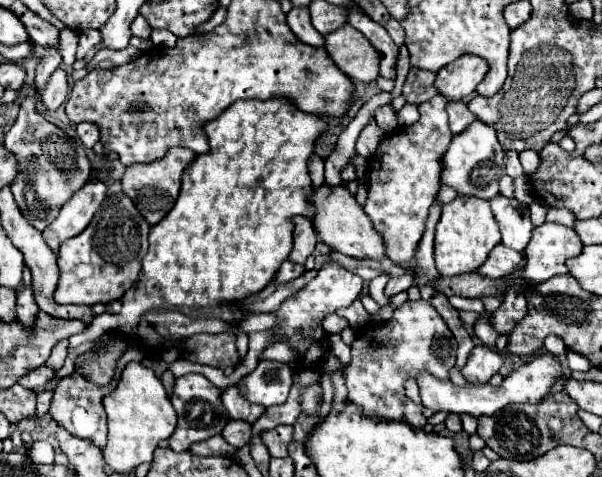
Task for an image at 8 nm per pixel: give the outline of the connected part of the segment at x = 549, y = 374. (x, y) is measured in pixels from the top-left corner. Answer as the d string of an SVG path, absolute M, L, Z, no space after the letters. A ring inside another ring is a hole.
M541 354L535 356L531 362L523 364L521 368L513 370L501 386L491 386L491 384L465 384L465 386L455 386L451 380L439 380L429 372L421 372L417 376L419 392L423 398L423 406L433 410L433 412L449 412L449 414L471 414L473 418L481 416L493 416L501 408L509 404L537 404L541 402L547 392L555 386L555 382L563 378L563 368L561 362L551 356L551 354Z

